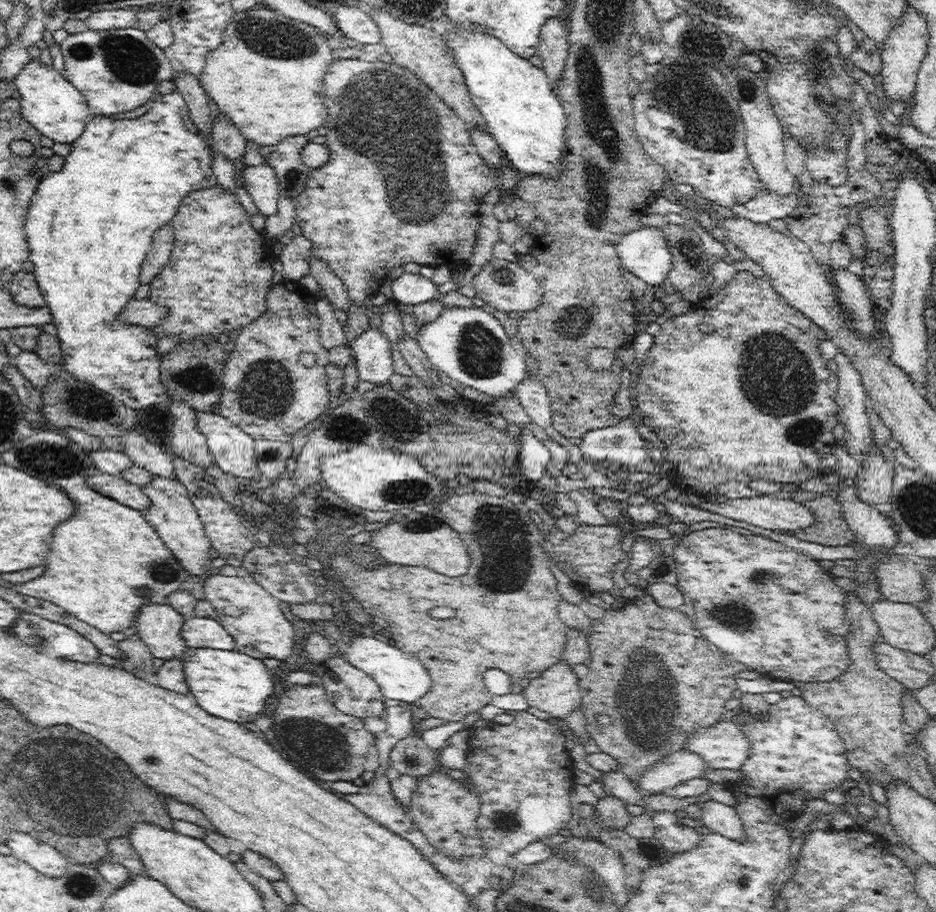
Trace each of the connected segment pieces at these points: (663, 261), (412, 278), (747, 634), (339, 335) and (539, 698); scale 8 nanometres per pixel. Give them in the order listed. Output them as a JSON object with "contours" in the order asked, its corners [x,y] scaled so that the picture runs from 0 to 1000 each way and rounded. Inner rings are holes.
{"contours":[[[[687,248],[668,257],[658,276],[663,292],[696,314],[707,311],[718,296],[718,277],[707,248]]],[[[432,298],[419,309],[420,329],[429,333],[451,333],[466,327],[467,313],[450,299]]],[[[756,579],[734,587],[731,586],[731,605],[719,605],[722,607],[722,641],[726,643],[733,652],[740,658],[743,671],[740,682],[756,704],[780,718],[786,727],[795,728],[797,734],[808,736],[813,741],[826,746],[858,749],[889,748],[897,745],[907,736],[908,723],[904,697],[908,693],[908,679],[904,674],[904,650],[901,645],[893,641],[888,626],[882,626],[874,618],[874,615],[869,614],[865,610],[850,605],[848,600],[838,599],[838,596],[829,594],[829,592],[821,592],[816,588],[795,588],[795,586],[782,583],[782,581],[774,581],[774,579]]],[[[347,325],[338,329],[338,340],[341,349],[341,374],[344,382],[361,382],[370,378],[370,366],[361,350],[357,336]]],[[[601,724],[588,731],[567,742],[558,761],[565,774],[581,779],[590,787],[604,789],[609,781],[613,781],[613,776],[621,773],[619,747]]]]}

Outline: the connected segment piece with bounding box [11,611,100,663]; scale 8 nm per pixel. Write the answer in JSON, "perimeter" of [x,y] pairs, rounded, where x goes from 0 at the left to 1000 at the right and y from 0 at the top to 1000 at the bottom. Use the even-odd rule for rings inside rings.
{"perimeter":[[[30,670],[21,672],[12,691],[32,708],[66,717],[71,723],[97,727],[107,721],[106,713],[96,701],[69,684],[62,684]]]}

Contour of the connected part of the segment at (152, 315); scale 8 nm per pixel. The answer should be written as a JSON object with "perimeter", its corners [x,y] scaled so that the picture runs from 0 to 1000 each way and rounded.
{"perimeter":[[[158,326],[149,329],[143,327],[135,333],[126,350],[130,354],[160,360],[169,357],[179,346],[179,342],[182,342],[179,337],[169,333],[158,328]]]}

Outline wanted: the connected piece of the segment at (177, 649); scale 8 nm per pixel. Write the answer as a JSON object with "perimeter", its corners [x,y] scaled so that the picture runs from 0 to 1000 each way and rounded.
{"perimeter":[[[179,661],[161,662],[152,667],[142,689],[158,707],[162,719],[177,725],[193,720],[202,709],[193,696],[198,681],[199,678]]]}

